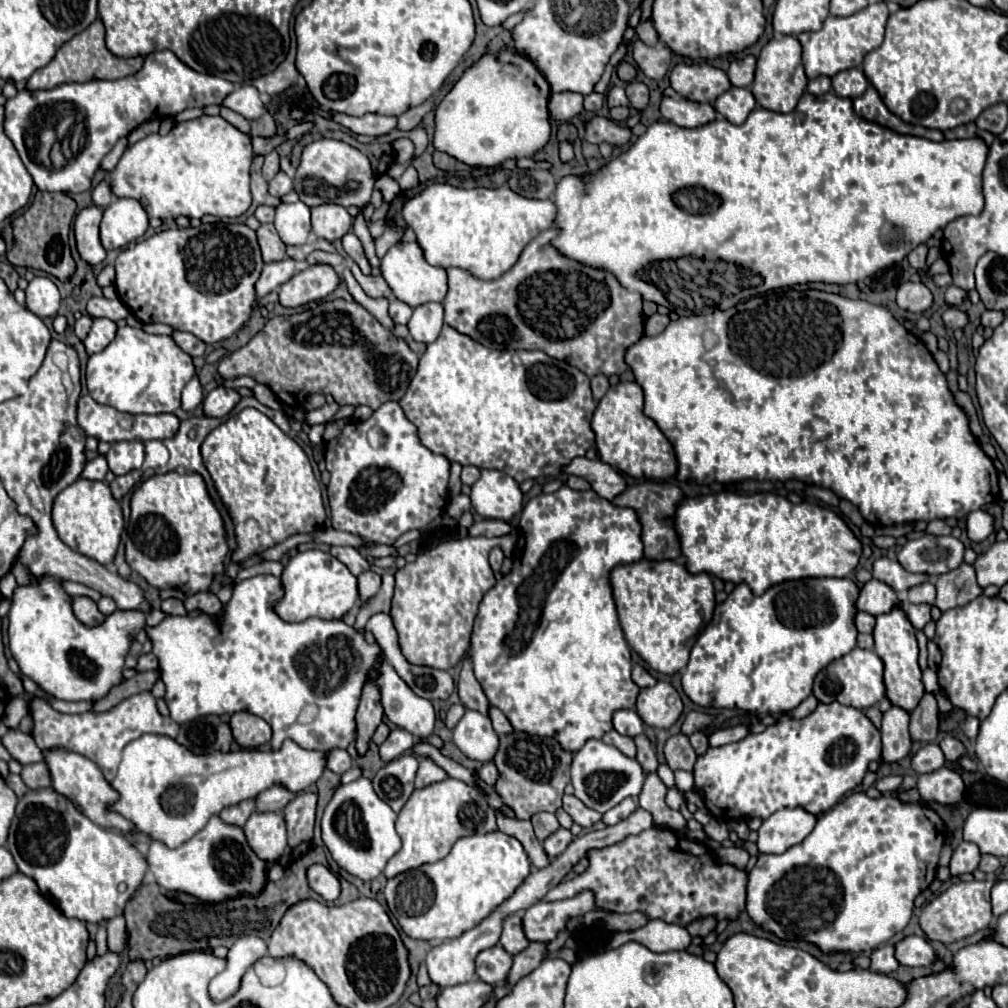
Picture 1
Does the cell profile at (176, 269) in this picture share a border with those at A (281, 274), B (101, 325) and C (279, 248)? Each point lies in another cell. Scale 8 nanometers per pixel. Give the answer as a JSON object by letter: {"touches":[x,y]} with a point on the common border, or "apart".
{"A":{"touches":[256,281]},"B":"apart","C":{"touches":[261,255]}}

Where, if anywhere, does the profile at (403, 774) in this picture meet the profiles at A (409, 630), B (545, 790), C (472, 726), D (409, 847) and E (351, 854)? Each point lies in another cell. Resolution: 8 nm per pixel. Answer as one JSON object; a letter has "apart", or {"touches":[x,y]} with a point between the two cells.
{"A":"apart","B":"apart","C":"apart","D":{"touches":[406,801]},"E":{"touches":[382,799]}}

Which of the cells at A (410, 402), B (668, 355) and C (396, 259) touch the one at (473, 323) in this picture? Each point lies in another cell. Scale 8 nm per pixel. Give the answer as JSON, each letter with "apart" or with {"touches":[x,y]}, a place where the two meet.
{"A":{"touches":[518,349]},"B":{"touches":[626,349]},"C":{"touches":[446,285]}}

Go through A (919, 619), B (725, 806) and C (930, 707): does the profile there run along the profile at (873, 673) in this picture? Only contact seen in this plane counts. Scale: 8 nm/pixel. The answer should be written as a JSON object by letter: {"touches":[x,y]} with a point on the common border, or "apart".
{"A":"apart","B":{"touches":[842,704]},"C":"apart"}

